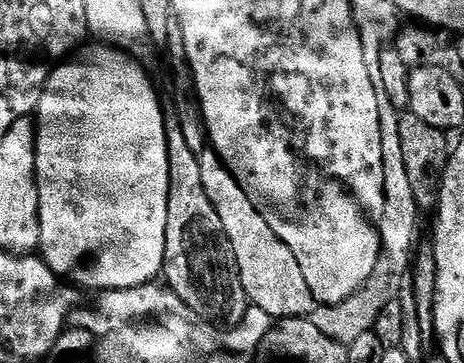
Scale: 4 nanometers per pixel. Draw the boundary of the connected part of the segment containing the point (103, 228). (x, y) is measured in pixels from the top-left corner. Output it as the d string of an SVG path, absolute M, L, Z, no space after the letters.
M97 47L78 61L66 60L53 70L49 82L37 105L35 128L37 146L35 147L35 171L39 191L39 256L51 267L51 271L62 279L68 279L74 286L85 289L129 289L143 287L156 282L165 267L165 248L167 247L167 195L169 194L169 164L167 163L167 131L165 130L166 110L161 109L161 101L145 74L140 60L128 53L112 47Z

